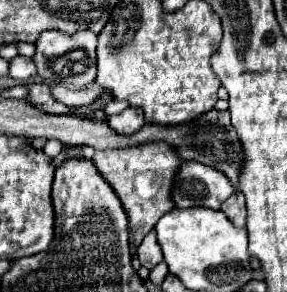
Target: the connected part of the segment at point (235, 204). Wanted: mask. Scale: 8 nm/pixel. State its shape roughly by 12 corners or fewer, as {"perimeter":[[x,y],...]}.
{"perimeter":[[242,192],[224,200],[220,210],[234,222],[246,224],[246,202]]}

